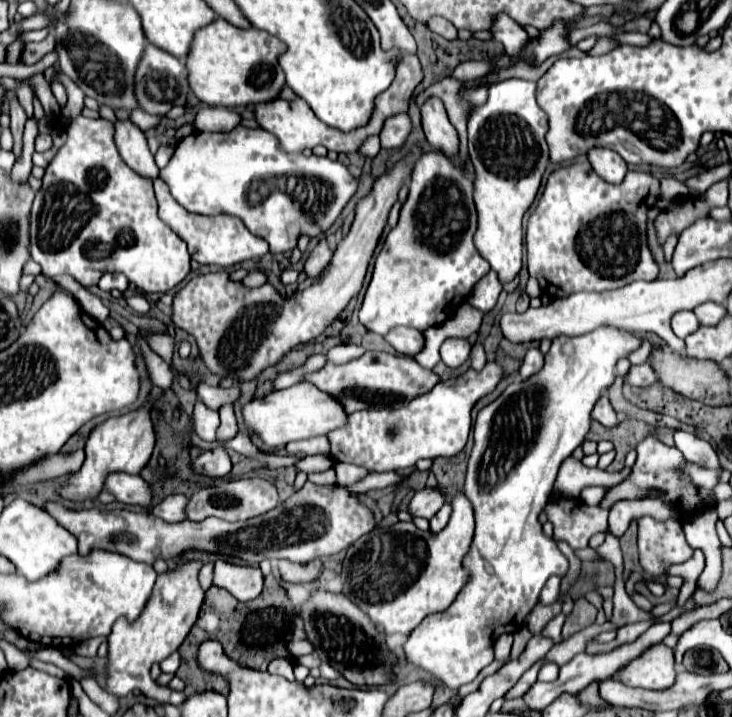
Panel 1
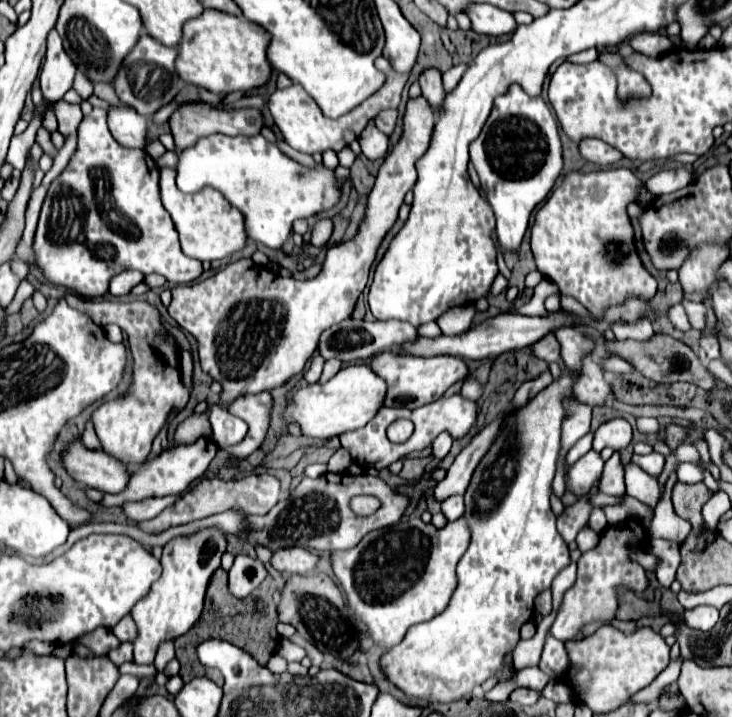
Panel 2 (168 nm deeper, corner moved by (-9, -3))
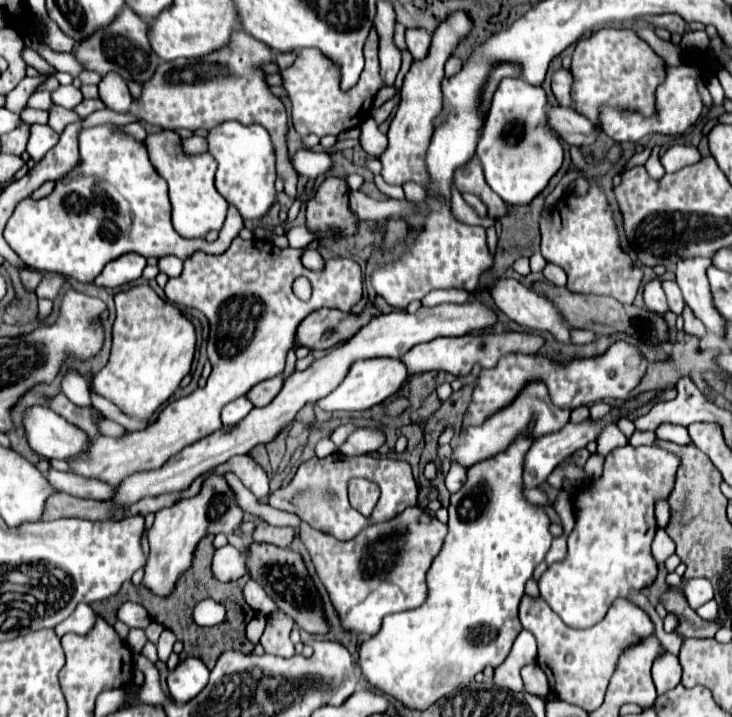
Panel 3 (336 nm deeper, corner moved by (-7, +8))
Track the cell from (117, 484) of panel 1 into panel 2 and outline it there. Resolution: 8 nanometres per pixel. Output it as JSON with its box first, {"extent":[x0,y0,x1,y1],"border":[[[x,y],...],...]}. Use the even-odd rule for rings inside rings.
{"extent":[61,439,131,493],"border":[[[81,439],[67,443],[65,451],[61,453],[61,461],[65,471],[77,483],[99,489],[103,493],[119,493],[131,477],[123,463],[119,463],[103,449],[87,449]]]}

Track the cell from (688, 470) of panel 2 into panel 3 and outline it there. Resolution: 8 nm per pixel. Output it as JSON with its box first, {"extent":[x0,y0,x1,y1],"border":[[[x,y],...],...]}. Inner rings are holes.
{"extent":[539,444,681,628],"border":[[[627,444],[627,446],[615,448],[615,450],[611,450],[611,452],[607,454],[605,466],[603,466],[603,476],[601,476],[597,482],[591,482],[589,486],[577,490],[577,494],[575,494],[575,530],[573,530],[573,532],[569,534],[569,538],[567,538],[567,546],[569,546],[567,558],[565,558],[563,562],[559,562],[559,564],[549,566],[547,572],[545,572],[545,574],[541,576],[541,580],[539,580],[541,598],[551,606],[551,610],[553,610],[567,626],[571,626],[571,628],[589,628],[589,626],[597,624],[597,622],[605,616],[605,612],[609,610],[609,606],[613,604],[613,600],[617,600],[617,598],[629,598],[631,590],[639,592],[641,588],[647,588],[647,586],[653,584],[653,580],[655,580],[655,576],[657,576],[657,564],[655,564],[655,560],[653,560],[653,556],[651,556],[651,542],[653,542],[653,536],[655,536],[655,532],[657,532],[657,522],[655,522],[653,508],[655,508],[655,500],[667,498],[669,492],[673,490],[673,480],[675,480],[675,472],[677,472],[677,468],[679,468],[679,462],[681,462],[681,458],[679,458],[677,454],[665,450],[665,448],[657,448],[657,446],[639,446],[639,448],[633,448],[631,444]]]}

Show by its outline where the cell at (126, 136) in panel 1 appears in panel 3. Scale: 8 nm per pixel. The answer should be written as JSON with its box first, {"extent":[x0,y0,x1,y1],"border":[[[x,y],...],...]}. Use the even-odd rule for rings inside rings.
{"extent":[99,72,131,114],"border":[[[109,72],[101,82],[99,82],[99,90],[101,90],[101,100],[103,104],[113,110],[113,112],[119,112],[119,114],[127,114],[129,108],[131,108],[131,94],[129,94],[129,88],[127,88],[127,82],[117,76],[115,72]]]}

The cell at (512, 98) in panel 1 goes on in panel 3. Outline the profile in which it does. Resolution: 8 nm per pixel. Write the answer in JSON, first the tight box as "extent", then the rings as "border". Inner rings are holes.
{"extent":[477,78,563,208],"border":[[[503,78],[493,94],[491,110],[477,144],[477,158],[491,190],[511,208],[529,204],[563,164],[563,148],[549,126],[547,104],[547,94],[541,86],[531,86],[519,78]]]}

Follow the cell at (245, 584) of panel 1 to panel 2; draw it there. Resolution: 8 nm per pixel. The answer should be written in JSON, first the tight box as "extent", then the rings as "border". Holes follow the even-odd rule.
{"extent":[229,555,267,597],"border":[[[237,555],[233,567],[229,569],[229,593],[235,597],[247,597],[259,587],[265,577],[267,571],[259,559]]]}

